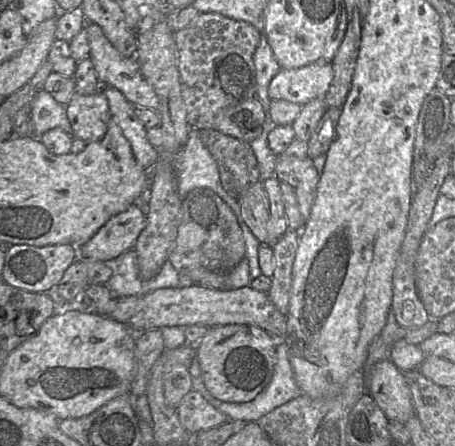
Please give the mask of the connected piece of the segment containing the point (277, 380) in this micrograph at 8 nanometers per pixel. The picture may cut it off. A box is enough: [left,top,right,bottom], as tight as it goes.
[188,341,301,423]

